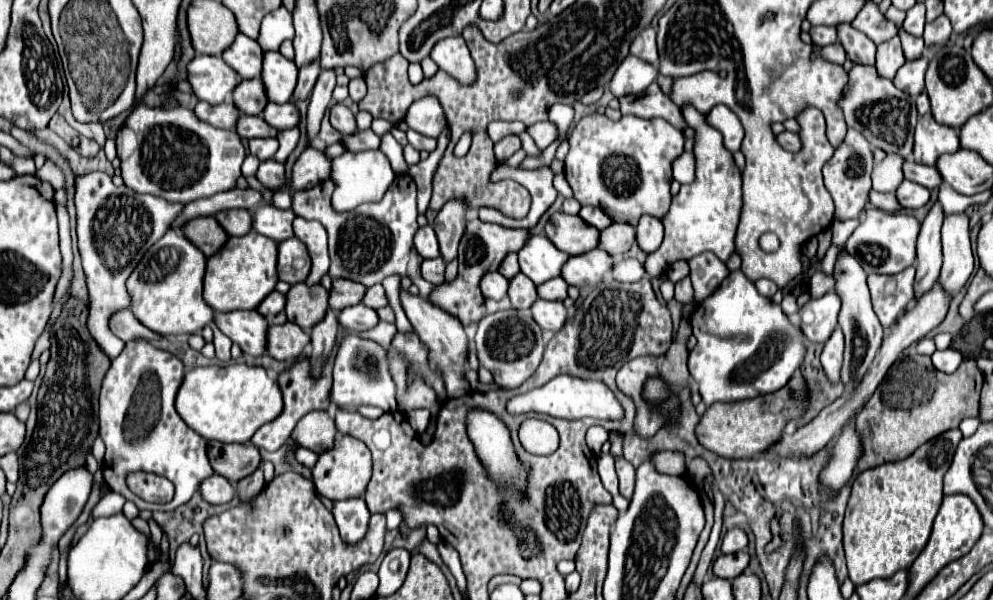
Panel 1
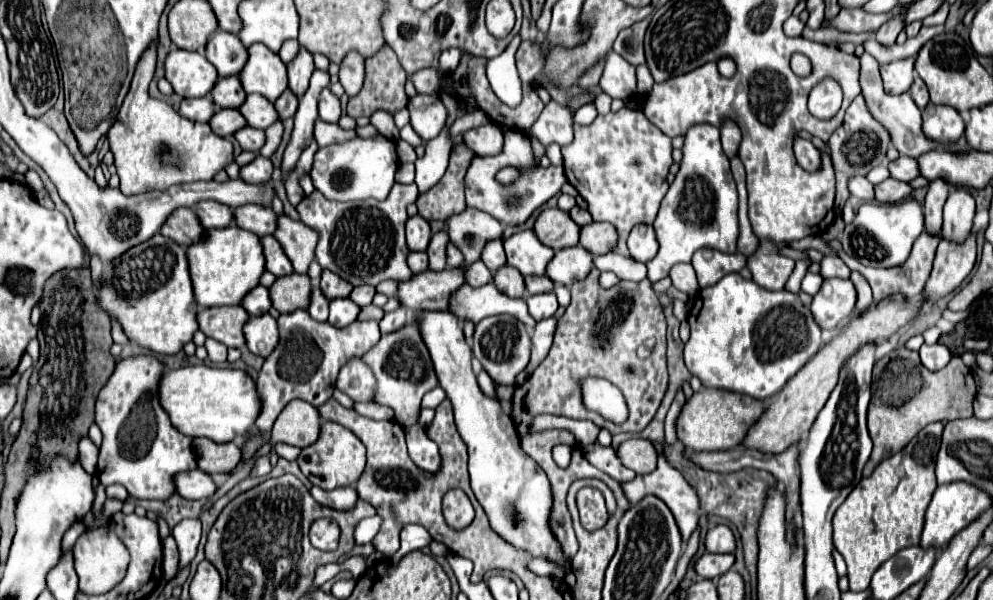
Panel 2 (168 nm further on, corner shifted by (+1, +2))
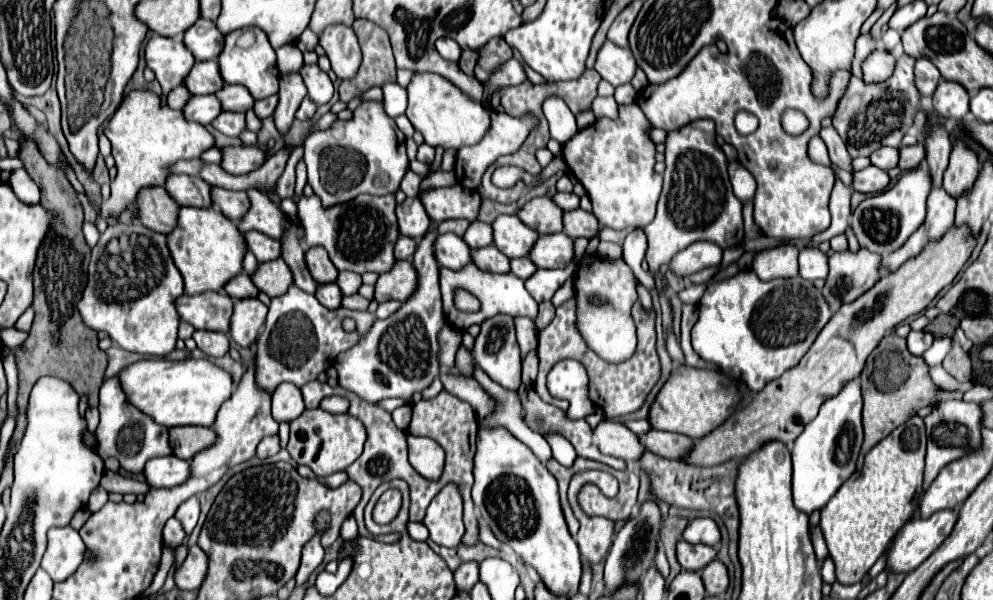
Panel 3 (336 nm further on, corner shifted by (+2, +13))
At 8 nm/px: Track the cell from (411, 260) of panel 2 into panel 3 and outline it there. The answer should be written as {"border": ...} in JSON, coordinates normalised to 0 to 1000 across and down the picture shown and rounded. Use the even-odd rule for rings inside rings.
{"border":[[[403,393],[397,410],[397,427],[399,427],[399,433],[411,433],[411,430],[415,430],[417,417],[419,417],[419,400],[415,400],[411,393]]]}

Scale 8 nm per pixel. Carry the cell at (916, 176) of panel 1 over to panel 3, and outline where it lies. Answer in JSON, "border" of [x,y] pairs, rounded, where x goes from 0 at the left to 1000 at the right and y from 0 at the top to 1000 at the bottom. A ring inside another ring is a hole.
{"border":[[[886,247],[876,260],[876,270],[888,283],[898,283],[904,277],[904,263],[906,263],[906,250],[904,247]]]}

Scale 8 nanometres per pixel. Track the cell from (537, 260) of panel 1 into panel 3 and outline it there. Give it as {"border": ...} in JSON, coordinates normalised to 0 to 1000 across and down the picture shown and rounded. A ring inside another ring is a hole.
{"border":[[[502,360],[495,370],[497,410],[512,430],[528,430],[540,407],[542,390],[532,380],[522,360]]]}

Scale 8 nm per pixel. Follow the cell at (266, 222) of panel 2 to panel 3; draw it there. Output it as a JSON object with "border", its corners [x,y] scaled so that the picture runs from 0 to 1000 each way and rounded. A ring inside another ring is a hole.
{"border":[[[213,313],[213,337],[234,370],[242,370],[242,360],[246,360],[246,353],[250,350],[250,323],[248,320],[236,320],[236,317],[228,317],[228,313]]]}

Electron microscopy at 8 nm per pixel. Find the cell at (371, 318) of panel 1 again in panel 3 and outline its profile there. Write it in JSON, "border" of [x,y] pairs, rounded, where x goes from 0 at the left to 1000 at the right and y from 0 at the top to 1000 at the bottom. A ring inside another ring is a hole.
{"border":[[[322,473],[320,487],[318,487],[318,497],[330,517],[338,517],[338,513],[344,510],[344,487],[338,473],[326,473],[326,477]]]}

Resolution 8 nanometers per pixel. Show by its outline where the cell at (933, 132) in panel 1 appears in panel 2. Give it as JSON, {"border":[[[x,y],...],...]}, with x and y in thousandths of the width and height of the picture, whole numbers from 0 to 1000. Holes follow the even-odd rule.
{"border":[[[936,172],[930,185],[930,218],[940,235],[958,235],[970,225],[972,202],[960,178]]]}

